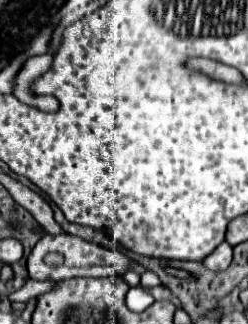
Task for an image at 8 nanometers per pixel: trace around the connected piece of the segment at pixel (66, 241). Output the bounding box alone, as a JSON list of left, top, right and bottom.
[27,233,129,281]

